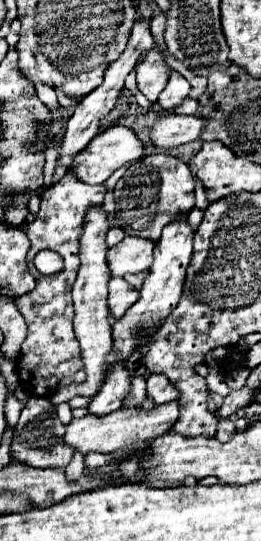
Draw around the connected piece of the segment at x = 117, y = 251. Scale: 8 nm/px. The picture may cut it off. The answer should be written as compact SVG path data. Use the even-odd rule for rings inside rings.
M126 235L116 247L108 249L108 267L114 277L124 277L126 273L148 271L152 263L154 243L146 239L136 239Z

